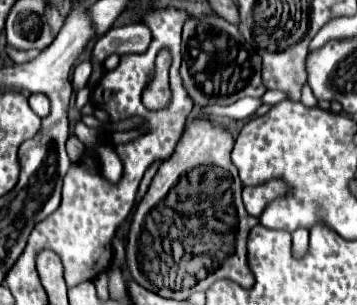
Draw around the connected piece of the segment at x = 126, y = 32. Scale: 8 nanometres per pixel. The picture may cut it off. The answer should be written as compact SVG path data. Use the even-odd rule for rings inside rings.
M131 24L121 28L111 28L105 36L97 38L93 46L93 58L105 62L107 56L117 54L141 54L149 48L151 30L145 24Z

